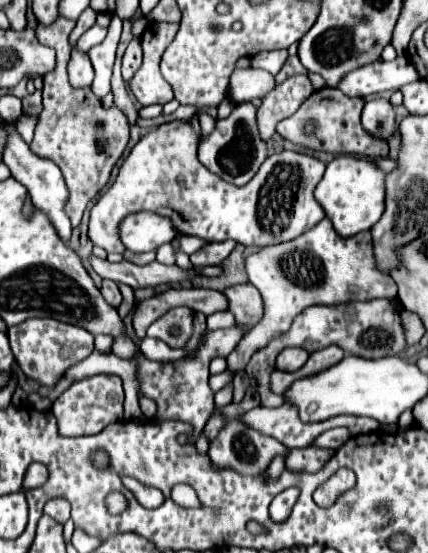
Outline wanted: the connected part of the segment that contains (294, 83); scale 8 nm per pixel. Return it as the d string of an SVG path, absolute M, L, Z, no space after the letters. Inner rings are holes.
M291 76L285 82L277 84L265 98L257 110L257 124L263 140L269 140L275 134L275 126L279 120L297 112L299 104L313 94L313 86L307 76Z

